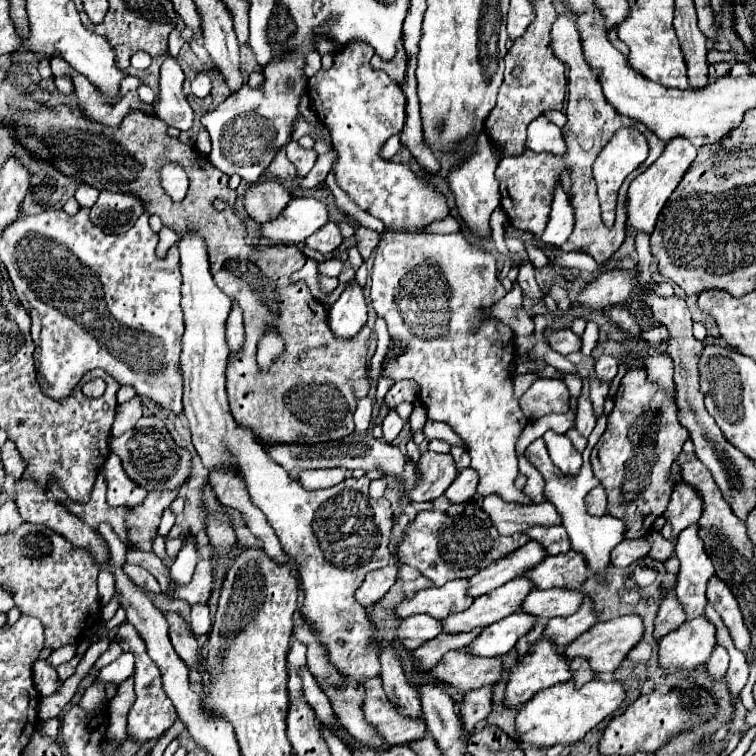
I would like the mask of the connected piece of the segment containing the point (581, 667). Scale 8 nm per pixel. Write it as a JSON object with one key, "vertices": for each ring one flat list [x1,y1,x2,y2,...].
{"vertices":[[576,657,570,667,572,667,572,671,574,671,572,679,578,683,578,687,596,677,596,671,590,667,590,661,584,659,584,657]]}

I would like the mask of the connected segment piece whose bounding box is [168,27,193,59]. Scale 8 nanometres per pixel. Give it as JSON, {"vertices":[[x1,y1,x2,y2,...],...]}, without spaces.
{"vertices":[[187,27,182,30,178,30,176,28,173,29,169,35,168,43,171,56,174,57,174,59,178,56,179,51,181,50,186,40,190,39,192,36,193,32]]}

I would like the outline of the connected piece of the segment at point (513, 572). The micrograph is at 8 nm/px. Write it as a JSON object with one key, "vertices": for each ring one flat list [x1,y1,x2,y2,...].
{"vertices":[[528,541,526,545,522,545,514,553,498,559,498,563,488,565,478,575,474,575,470,579,470,583,472,583,470,595,480,597,480,595,490,593,492,589,504,585,510,579,522,577,524,573,534,569,546,555,548,555,546,549,538,541]]}

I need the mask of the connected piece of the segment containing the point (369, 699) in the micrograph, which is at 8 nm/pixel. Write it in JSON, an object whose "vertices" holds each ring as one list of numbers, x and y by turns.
{"vertices":[[380,677,368,679,364,685,366,685,366,699,364,699,366,721,378,727,378,733,390,745,410,743,410,741,426,737,428,733,426,721,400,715,396,705,386,697]]}

